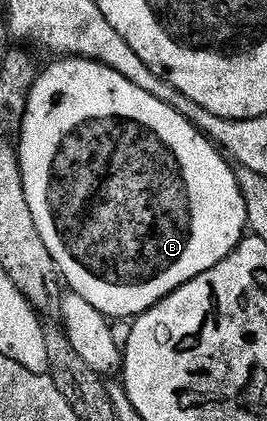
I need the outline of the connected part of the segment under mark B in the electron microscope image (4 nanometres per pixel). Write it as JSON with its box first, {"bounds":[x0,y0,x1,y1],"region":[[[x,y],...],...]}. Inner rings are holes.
{"bounds":[16,56,247,320],"region":[[[66,56],[61,60],[54,60],[47,70],[45,67],[39,73],[38,79],[34,81],[32,92],[28,96],[28,108],[18,140],[16,149],[18,163],[24,176],[24,196],[28,196],[28,208],[32,208],[32,220],[36,220],[36,229],[40,232],[40,237],[44,239],[44,248],[52,252],[52,260],[58,265],[58,273],[64,279],[65,285],[73,293],[84,296],[84,300],[92,304],[92,308],[96,308],[111,320],[117,320],[117,318],[133,320],[139,314],[145,314],[157,302],[169,296],[172,291],[188,284],[196,276],[208,272],[208,268],[220,264],[220,260],[227,258],[247,233],[244,196],[240,192],[235,167],[227,161],[223,151],[189,119],[180,112],[176,112],[176,108],[144,92],[144,88],[136,88],[136,84],[120,76],[118,70],[93,62],[91,58]]]}

